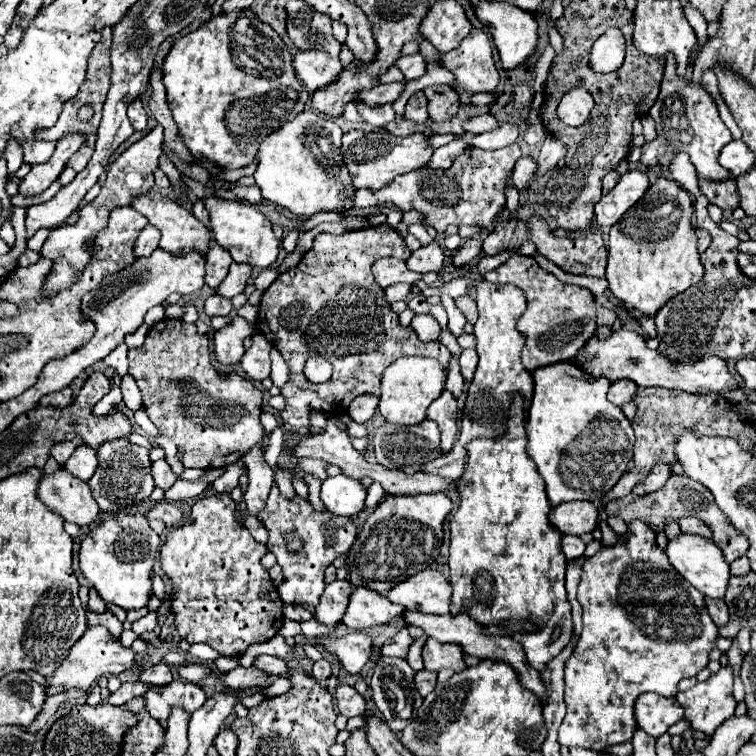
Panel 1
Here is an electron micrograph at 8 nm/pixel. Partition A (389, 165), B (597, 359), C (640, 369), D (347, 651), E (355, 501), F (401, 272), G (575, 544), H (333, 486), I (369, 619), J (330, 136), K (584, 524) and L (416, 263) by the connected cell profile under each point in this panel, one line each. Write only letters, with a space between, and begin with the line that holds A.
A
B C
D
E H
F
G
I
J
K
L

